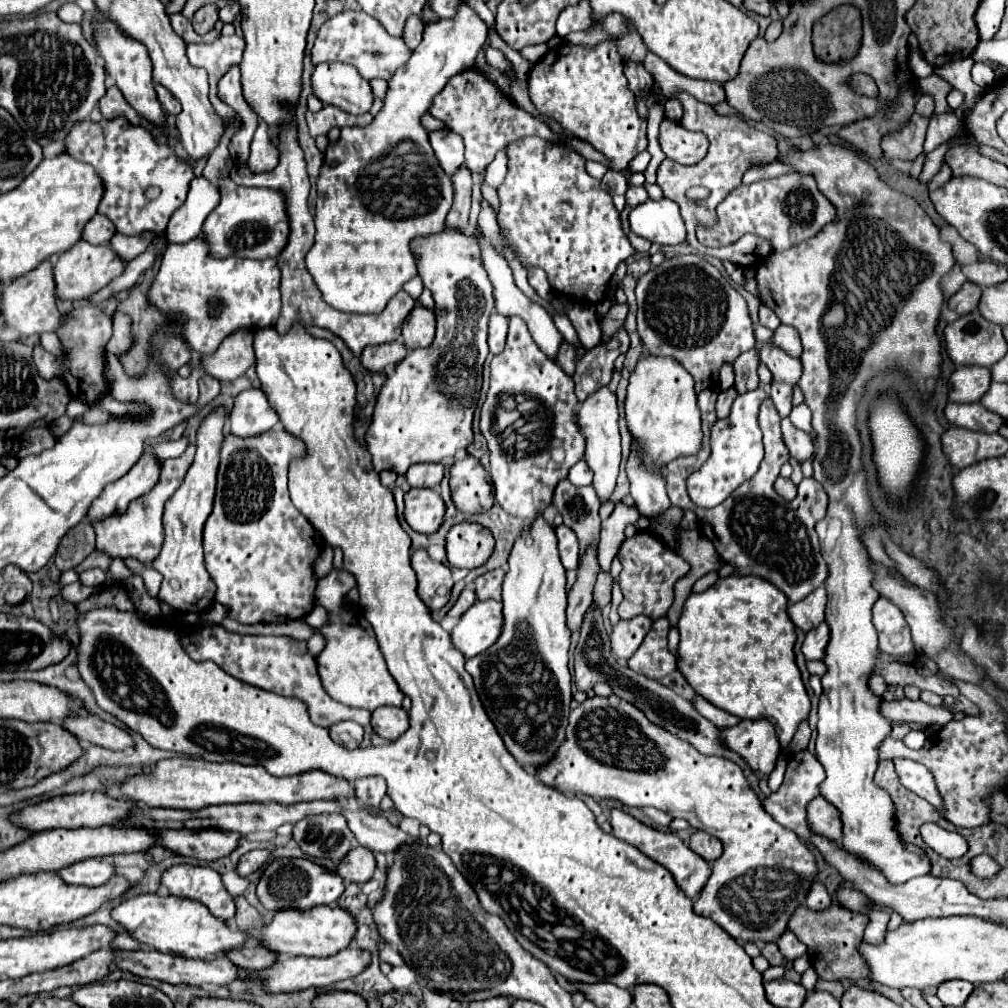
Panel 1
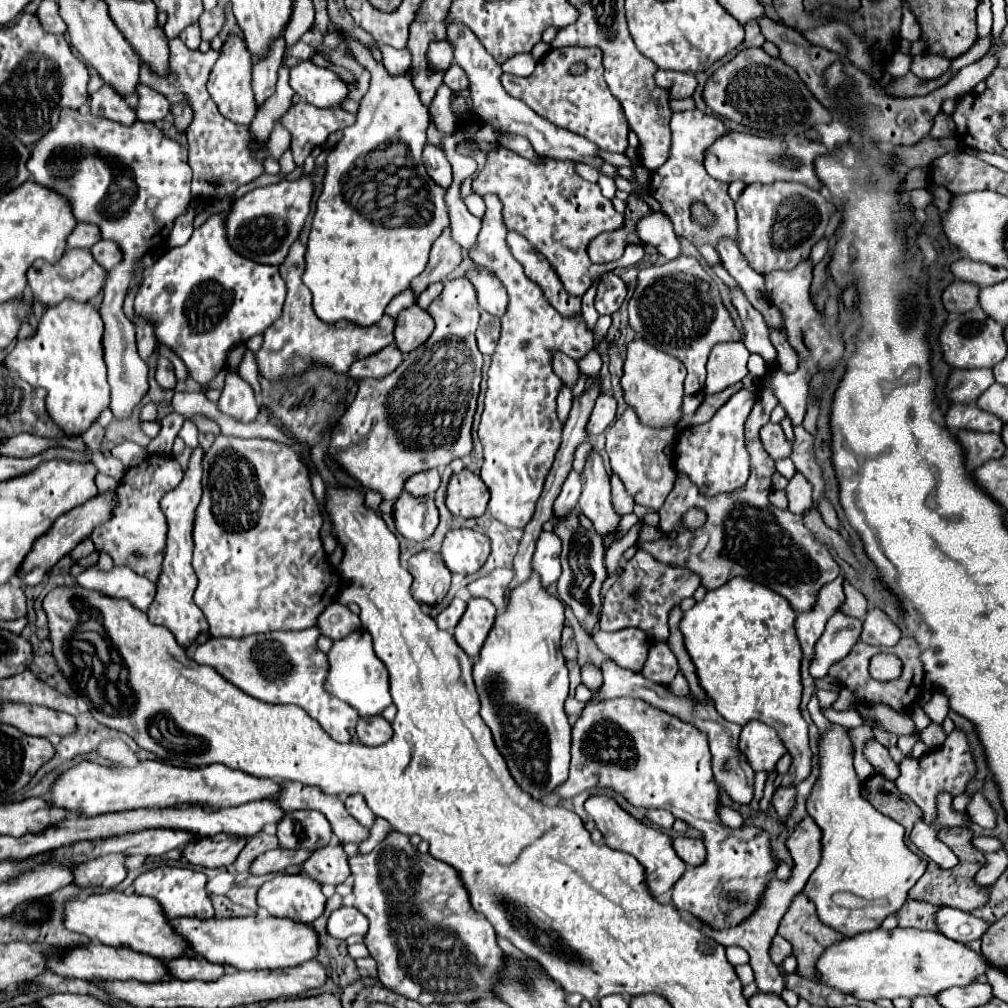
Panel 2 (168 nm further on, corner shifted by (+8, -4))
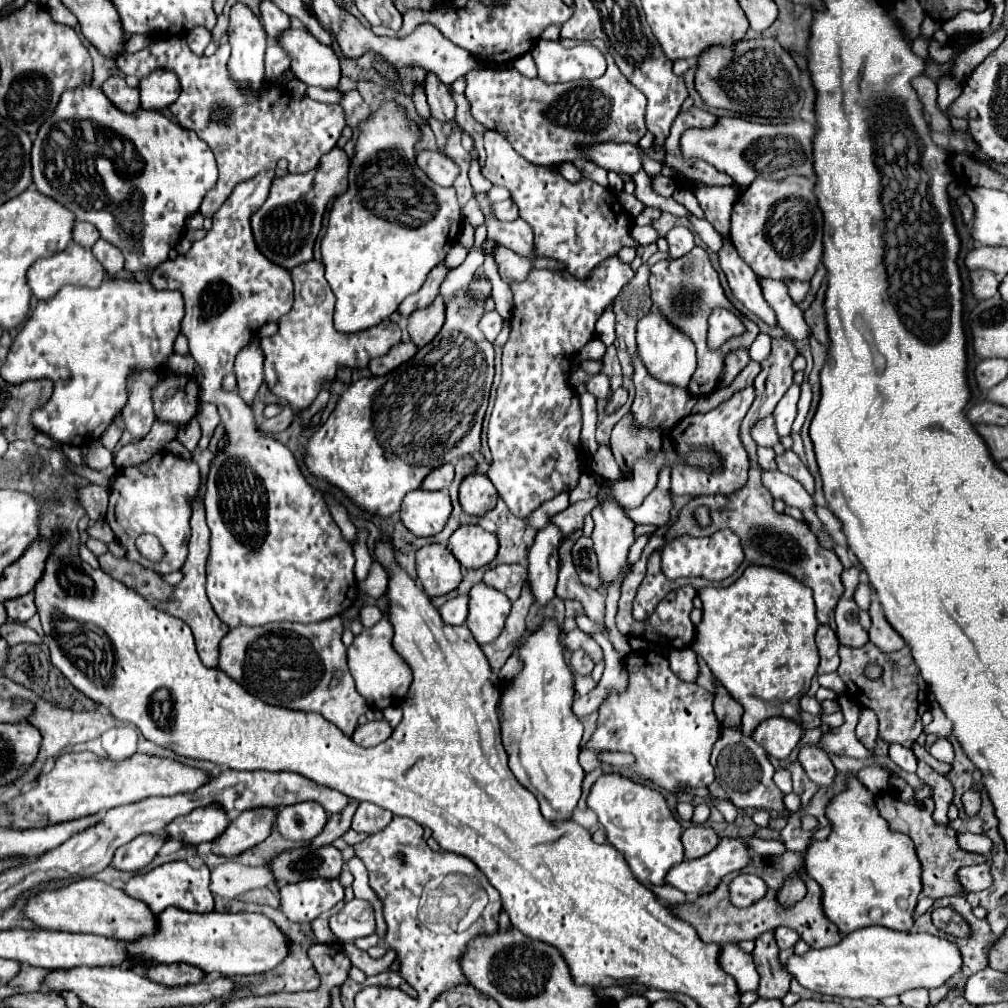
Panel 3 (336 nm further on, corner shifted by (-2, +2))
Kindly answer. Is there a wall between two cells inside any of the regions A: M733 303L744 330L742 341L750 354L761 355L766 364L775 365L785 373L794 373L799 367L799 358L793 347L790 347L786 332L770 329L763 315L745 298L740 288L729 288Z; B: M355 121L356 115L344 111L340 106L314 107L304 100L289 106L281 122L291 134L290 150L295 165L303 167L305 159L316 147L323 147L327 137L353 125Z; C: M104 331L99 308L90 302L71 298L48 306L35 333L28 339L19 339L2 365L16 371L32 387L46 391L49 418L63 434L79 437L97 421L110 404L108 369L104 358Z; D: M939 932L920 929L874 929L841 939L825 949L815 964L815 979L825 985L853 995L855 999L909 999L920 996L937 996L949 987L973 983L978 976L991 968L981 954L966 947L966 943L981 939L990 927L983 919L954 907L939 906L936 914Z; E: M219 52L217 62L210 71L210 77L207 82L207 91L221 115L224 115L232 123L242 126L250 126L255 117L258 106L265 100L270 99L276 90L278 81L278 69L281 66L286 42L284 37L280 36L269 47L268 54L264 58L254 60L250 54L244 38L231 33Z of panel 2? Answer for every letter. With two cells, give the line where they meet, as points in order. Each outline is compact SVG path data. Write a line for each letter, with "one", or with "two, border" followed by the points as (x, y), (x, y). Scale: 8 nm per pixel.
A: two, border (770, 329), (769, 337), (775, 350), (776, 363)
B: one
C: one
D: two, border (939, 932), (952, 938), (964, 944)
E: two, border (254, 60), (251, 69), (251, 88), (258, 105)

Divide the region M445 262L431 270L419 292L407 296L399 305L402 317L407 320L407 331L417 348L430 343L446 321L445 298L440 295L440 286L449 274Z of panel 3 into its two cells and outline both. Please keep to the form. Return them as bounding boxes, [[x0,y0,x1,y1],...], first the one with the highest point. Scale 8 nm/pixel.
[[398,262,450,318],[406,294,446,348]]

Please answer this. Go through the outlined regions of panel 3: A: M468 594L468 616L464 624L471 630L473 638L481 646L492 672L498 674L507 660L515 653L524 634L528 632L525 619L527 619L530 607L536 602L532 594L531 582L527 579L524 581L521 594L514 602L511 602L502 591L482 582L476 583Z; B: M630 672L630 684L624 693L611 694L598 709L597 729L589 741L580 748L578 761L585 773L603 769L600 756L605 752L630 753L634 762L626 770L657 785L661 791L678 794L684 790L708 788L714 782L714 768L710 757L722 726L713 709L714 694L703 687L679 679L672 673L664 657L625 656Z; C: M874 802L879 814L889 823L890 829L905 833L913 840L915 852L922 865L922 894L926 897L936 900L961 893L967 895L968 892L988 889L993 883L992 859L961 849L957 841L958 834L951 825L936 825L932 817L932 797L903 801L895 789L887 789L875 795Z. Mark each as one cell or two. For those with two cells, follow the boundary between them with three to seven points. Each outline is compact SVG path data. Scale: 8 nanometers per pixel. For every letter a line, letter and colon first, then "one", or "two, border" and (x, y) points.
A: two, border (512, 602), (500, 633), (489, 643), (481, 646)
B: one
C: two, border (986, 858), (982, 862), (964, 866), (957, 873), (958, 881), (967, 892)

